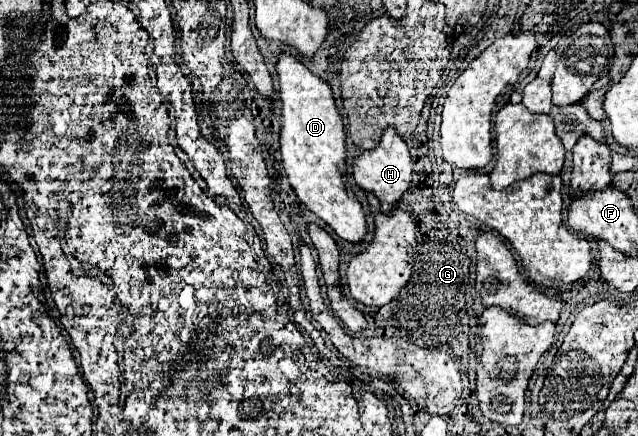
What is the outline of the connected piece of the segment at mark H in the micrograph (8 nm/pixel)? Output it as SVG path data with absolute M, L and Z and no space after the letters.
M393 128L385 130L385 134L381 138L381 144L377 148L363 150L353 162L353 178L355 178L355 182L365 192L371 192L371 194L375 194L379 198L381 210L385 214L391 214L395 210L395 204L411 188L411 172L413 172L413 162L411 162L407 144L403 142L403 138Z

